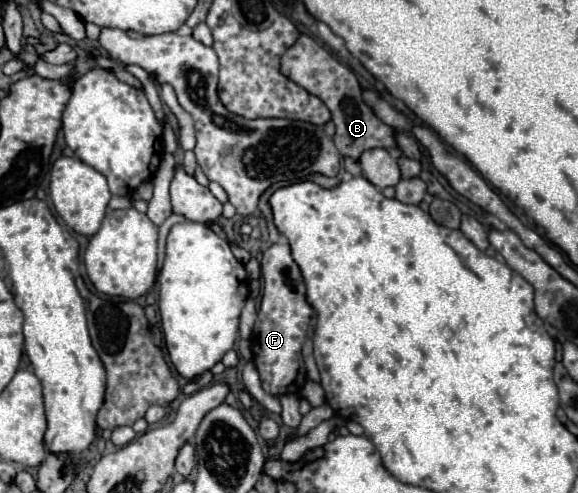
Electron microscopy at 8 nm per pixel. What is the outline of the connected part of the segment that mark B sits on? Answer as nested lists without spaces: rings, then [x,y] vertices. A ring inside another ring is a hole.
[[[301,35],[293,47],[289,47],[283,57],[281,57],[281,73],[285,77],[289,77],[291,81],[295,81],[297,85],[305,87],[311,95],[317,95],[331,111],[333,115],[333,123],[337,127],[335,131],[335,145],[339,149],[339,153],[343,157],[353,157],[359,159],[359,155],[365,149],[373,149],[373,147],[383,147],[383,149],[391,149],[397,145],[395,135],[397,129],[385,125],[375,113],[373,109],[363,101],[363,91],[361,85],[355,77],[355,73],[345,67],[343,63],[339,63],[337,59],[333,59],[315,39],[311,39],[309,35]]]

